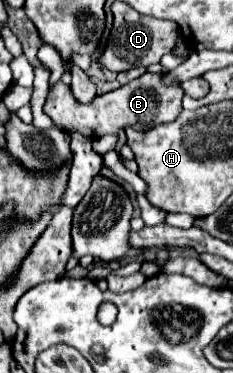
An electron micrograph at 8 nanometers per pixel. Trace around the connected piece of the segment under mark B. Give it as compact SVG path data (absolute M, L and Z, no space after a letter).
M145 72L141 78L133 80L133 84L121 86L113 92L95 96L93 102L89 104L81 104L73 98L69 86L65 86L63 82L57 82L55 86L51 86L47 102L43 106L45 114L63 130L69 128L77 128L79 132L87 132L87 136L103 136L103 134L113 134L117 136L119 130L125 128L133 128L137 132L147 132L149 128L155 128L159 124L165 122L173 122L179 114L181 114L181 98L183 98L183 90L179 84L173 86L165 86L161 84L161 76L163 74L149 74Z

